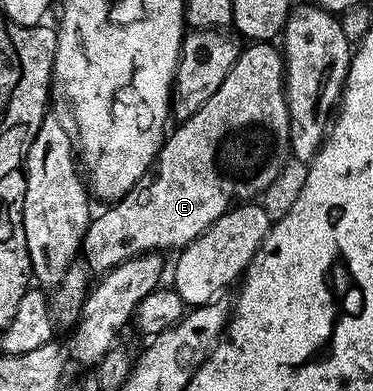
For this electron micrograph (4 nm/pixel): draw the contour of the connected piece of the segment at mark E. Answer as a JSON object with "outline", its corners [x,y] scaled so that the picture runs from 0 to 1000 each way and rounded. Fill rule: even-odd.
{"outline":[[[727,105],[689,107],[657,115],[643,133],[643,148],[617,174],[617,184],[606,194],[606,205],[595,205],[595,225],[584,225],[584,235],[574,235],[574,246],[563,246],[563,256],[552,256],[552,266],[542,266],[542,276],[531,276],[512,297],[491,304],[480,315],[483,325],[464,330],[448,345],[440,376],[429,381],[429,402],[413,417],[413,448],[389,450],[332,499],[330,506],[303,514],[292,537],[279,537],[249,555],[247,570],[236,575],[236,591],[225,606],[220,632],[223,668],[236,668],[236,680],[247,691],[268,691],[265,696],[287,696],[351,660],[370,660],[378,650],[405,650],[410,645],[464,645],[480,642],[496,629],[507,629],[512,619],[531,604],[542,604],[542,593],[552,593],[552,583],[563,583],[590,555],[617,535],[617,514],[633,496],[633,476],[689,476],[697,486],[718,486],[751,455],[751,442],[761,435],[761,422],[777,414],[783,404],[783,361],[777,358],[777,286],[772,284],[772,246],[767,238],[767,161],[761,141],[748,125],[729,120]]]}

